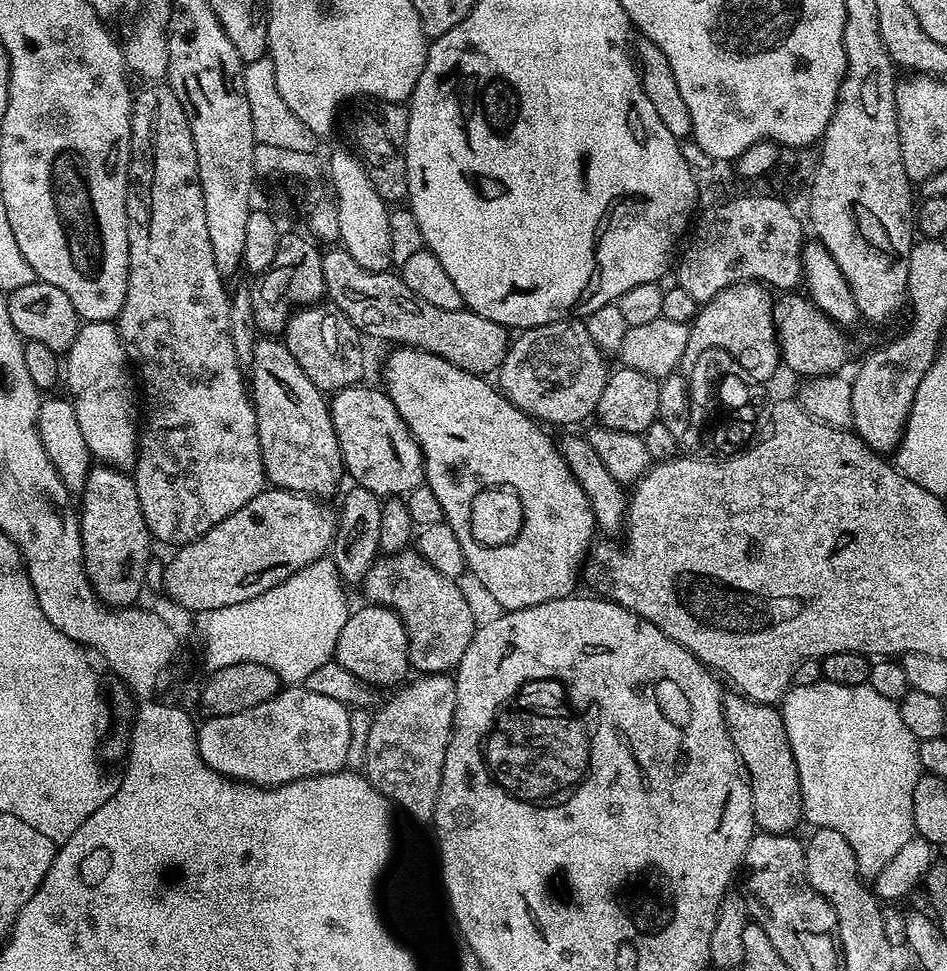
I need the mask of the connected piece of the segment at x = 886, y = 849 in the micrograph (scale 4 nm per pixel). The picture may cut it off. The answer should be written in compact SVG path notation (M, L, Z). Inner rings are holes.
M821 678L814 685L789 687L784 693L782 715L798 766L803 819L809 820L813 829L838 830L850 842L850 850L854 850L861 877L875 878L882 866L912 840L916 830L914 786L918 786L922 769L916 753L918 742L906 730L897 701L882 698L867 683L838 686Z

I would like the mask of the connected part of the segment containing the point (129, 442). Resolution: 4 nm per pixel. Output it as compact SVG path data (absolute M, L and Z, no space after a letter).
M106 320L81 323L66 353L66 384L67 380L73 392L78 427L82 429L82 438L86 438L88 451L101 465L131 469L136 463L138 447L138 396L132 393L134 376L115 323Z

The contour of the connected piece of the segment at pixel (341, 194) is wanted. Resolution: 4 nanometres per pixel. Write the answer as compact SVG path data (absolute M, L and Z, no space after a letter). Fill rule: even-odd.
M336 152L328 160L328 176L336 191L334 203L338 216L339 243L358 262L360 268L371 272L386 272L393 267L390 254L389 205L374 190L368 177L368 168L352 156Z

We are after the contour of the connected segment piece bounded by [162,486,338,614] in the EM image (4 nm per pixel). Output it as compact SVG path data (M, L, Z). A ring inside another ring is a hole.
M269 487L250 498L250 502L242 506L242 510L234 510L230 518L222 518L218 526L206 530L202 538L177 547L176 557L172 561L169 559L164 566L163 591L168 591L168 596L174 603L189 608L192 614L218 610L222 606L234 606L238 602L258 598L258 594L278 586L310 562L321 559L331 549L332 542L336 539L338 516L324 504L327 503L314 496Z

